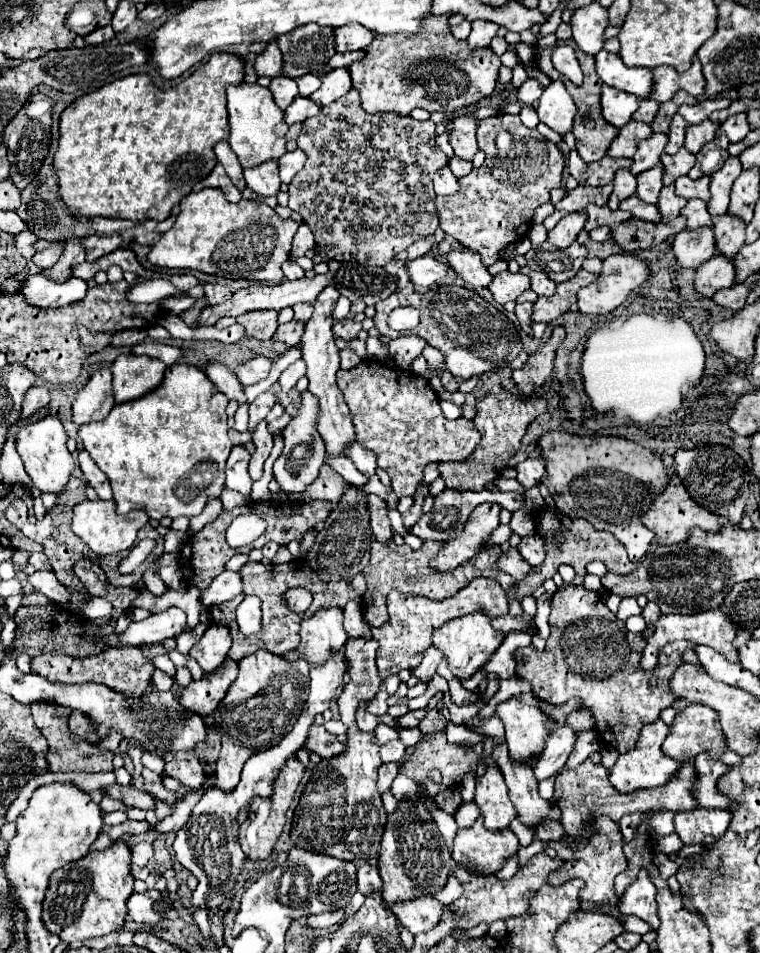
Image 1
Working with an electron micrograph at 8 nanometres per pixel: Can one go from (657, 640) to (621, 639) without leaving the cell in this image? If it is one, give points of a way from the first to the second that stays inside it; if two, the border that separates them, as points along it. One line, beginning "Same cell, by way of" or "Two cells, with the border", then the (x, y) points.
Two cells, with the border (647, 640), (641, 657), (642, 668)

